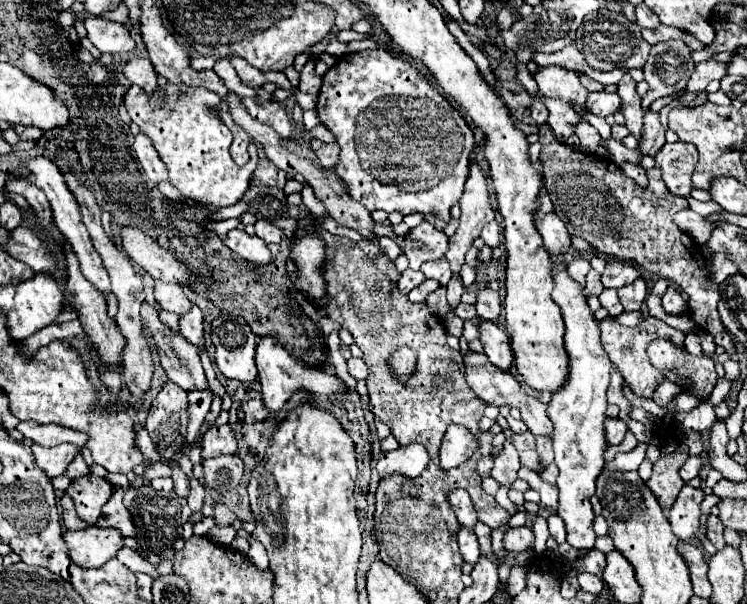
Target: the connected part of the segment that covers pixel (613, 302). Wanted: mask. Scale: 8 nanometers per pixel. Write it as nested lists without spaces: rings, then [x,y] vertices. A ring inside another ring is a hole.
[[[605,289],[605,291],[599,295],[599,301],[601,301],[601,305],[609,311],[611,317],[623,313],[623,305],[619,303],[619,297],[617,297],[617,291],[615,291],[615,289]]]

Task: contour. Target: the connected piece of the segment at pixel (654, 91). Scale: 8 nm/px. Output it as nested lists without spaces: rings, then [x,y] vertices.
[[[669,39],[651,47],[649,59],[643,67],[649,91],[643,95],[643,109],[665,95],[681,93],[695,69],[691,49],[681,39]]]

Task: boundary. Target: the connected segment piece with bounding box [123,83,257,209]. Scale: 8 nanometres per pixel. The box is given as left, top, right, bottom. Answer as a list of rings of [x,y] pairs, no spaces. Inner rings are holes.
[[[167,83],[165,95],[169,97],[169,101],[161,105],[157,95],[151,95],[149,99],[143,89],[131,85],[123,95],[123,103],[133,123],[137,123],[141,133],[145,133],[153,141],[155,151],[169,169],[171,183],[185,197],[201,201],[201,205],[213,205],[213,209],[235,205],[249,189],[251,175],[257,167],[255,143],[249,145],[251,161],[243,167],[237,167],[229,155],[233,133],[219,117],[221,99],[209,89],[187,89],[185,85],[171,83]]]

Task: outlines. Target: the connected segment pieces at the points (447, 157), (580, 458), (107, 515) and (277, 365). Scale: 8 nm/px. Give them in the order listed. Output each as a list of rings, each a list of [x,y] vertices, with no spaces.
[[[371,49],[371,51],[359,51],[359,53],[349,53],[339,57],[339,61],[323,75],[323,87],[319,91],[317,97],[317,113],[321,123],[335,135],[341,151],[339,151],[339,163],[335,165],[335,173],[345,181],[345,187],[349,187],[349,197],[353,197],[357,203],[365,205],[369,211],[377,211],[383,209],[387,213],[397,211],[401,215],[409,215],[409,213],[435,213],[441,219],[449,221],[449,209],[455,201],[459,201],[461,193],[463,193],[463,185],[465,179],[469,175],[469,157],[473,151],[473,133],[467,127],[465,119],[459,115],[459,111],[449,105],[445,101],[445,97],[441,97],[437,93],[437,89],[433,85],[429,85],[427,77],[411,63],[409,57],[399,57],[393,55],[385,49]]]
[[[559,271],[555,277],[555,289],[553,289],[553,301],[561,307],[563,313],[563,323],[565,323],[565,351],[569,357],[569,369],[567,369],[567,379],[565,385],[551,395],[551,401],[547,403],[547,413],[549,419],[553,421],[553,451],[555,451],[555,465],[559,467],[559,477],[557,477],[557,487],[559,487],[559,507],[557,507],[557,515],[565,521],[567,527],[567,543],[573,545],[575,549],[593,549],[595,543],[595,533],[593,533],[593,509],[591,509],[591,495],[595,495],[595,481],[597,475],[603,469],[603,451],[607,449],[605,443],[605,433],[603,433],[603,421],[607,419],[605,409],[607,409],[607,397],[605,391],[609,387],[609,373],[611,373],[611,361],[607,357],[607,353],[601,347],[599,341],[599,323],[593,317],[585,295],[579,287],[579,283],[575,283],[567,271]]]
[[[114,486],[113,497],[103,507],[103,513],[101,513],[101,517],[97,519],[95,525],[97,527],[115,527],[115,529],[121,529],[123,535],[133,537],[135,535],[135,527],[133,527],[129,511],[125,509],[123,504],[124,493],[125,489],[120,486]]]
[[[265,337],[259,341],[255,361],[257,361],[257,371],[259,371],[259,383],[261,383],[261,401],[265,409],[271,413],[279,411],[297,389],[309,389],[310,392],[320,395],[342,395],[347,391],[345,384],[337,377],[317,369],[307,368],[303,363],[297,363],[271,337]]]

